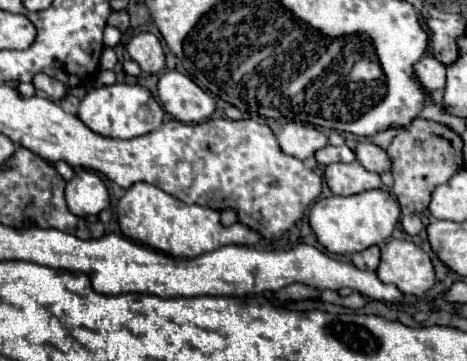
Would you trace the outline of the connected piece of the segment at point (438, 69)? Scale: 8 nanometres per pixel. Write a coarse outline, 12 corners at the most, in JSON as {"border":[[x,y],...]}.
{"border":[[431,55],[413,65],[413,77],[429,95],[445,87],[445,67]]}

